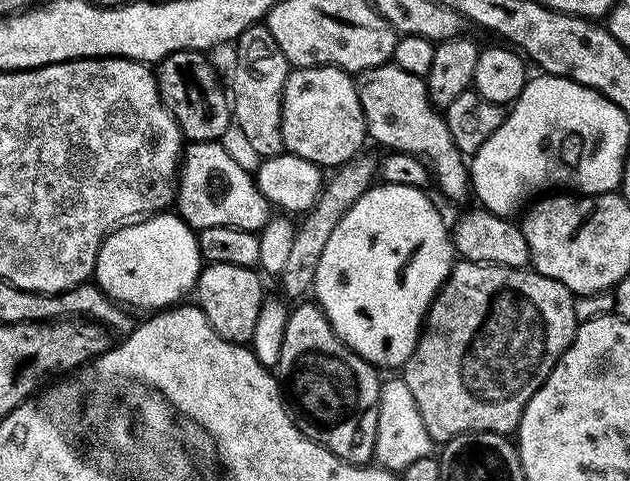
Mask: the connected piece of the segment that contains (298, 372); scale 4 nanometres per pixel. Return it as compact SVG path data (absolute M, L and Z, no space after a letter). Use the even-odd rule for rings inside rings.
M308 302L297 303L289 311L286 338L282 338L278 383L286 407L302 434L329 448L339 460L371 465L376 454L381 373L337 338L319 304L304 303Z

